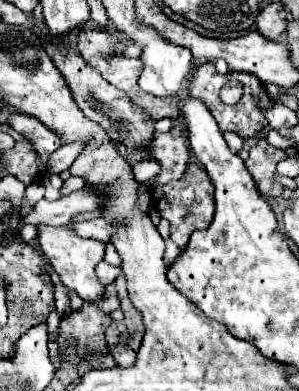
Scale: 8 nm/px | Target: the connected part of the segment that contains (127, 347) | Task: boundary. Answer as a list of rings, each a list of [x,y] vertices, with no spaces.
[[[122,276],[116,278],[116,288],[118,288],[118,298],[122,304],[124,320],[112,322],[112,326],[106,330],[106,340],[118,366],[126,368],[136,362],[140,340],[144,336],[144,324],[142,324],[142,314],[132,306],[128,298],[126,280]]]

